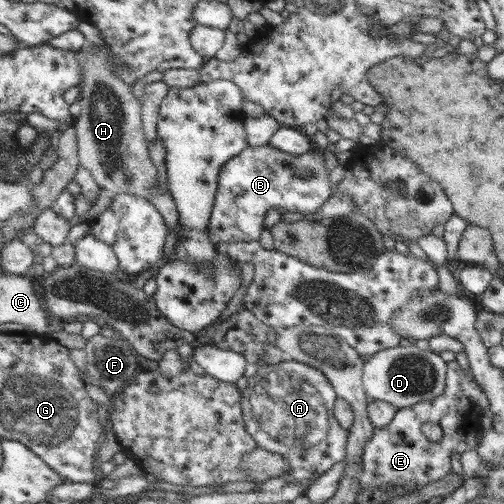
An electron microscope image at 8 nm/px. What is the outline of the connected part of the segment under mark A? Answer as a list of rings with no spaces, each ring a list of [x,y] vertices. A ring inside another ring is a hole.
[[[292,359],[278,364],[259,366],[256,375],[247,378],[244,403],[248,403],[250,436],[256,441],[258,447],[280,453],[288,459],[290,462],[288,483],[312,478],[316,480],[332,465],[345,460],[349,430],[344,430],[333,416],[336,397],[334,388],[320,369]]]

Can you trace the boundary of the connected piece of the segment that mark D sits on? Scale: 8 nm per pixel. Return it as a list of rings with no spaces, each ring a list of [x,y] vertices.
[[[415,345],[394,346],[376,352],[363,366],[363,388],[367,396],[374,400],[384,400],[397,409],[411,408],[414,404],[432,400],[445,391],[447,381],[447,362],[429,350],[419,350]]]

